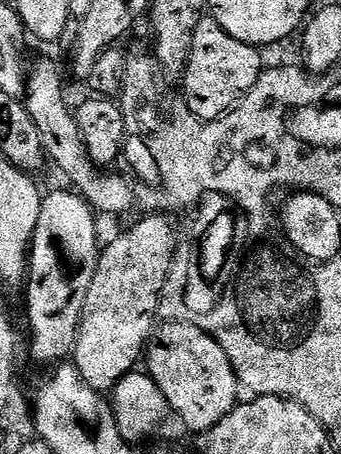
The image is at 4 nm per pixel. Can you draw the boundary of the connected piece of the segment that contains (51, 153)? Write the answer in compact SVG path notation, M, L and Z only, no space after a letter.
M42 59L33 64L26 77L26 94L24 102L32 121L36 121L36 129L40 129L40 137L45 143L46 155L51 164L55 163L66 174L71 188L81 195L99 216L122 215L130 206L135 206L134 189L129 178L121 179L118 175L109 175L88 157L88 149L84 145L84 137L80 133L78 116L66 104L66 87L62 84L62 75L58 67L50 59Z

